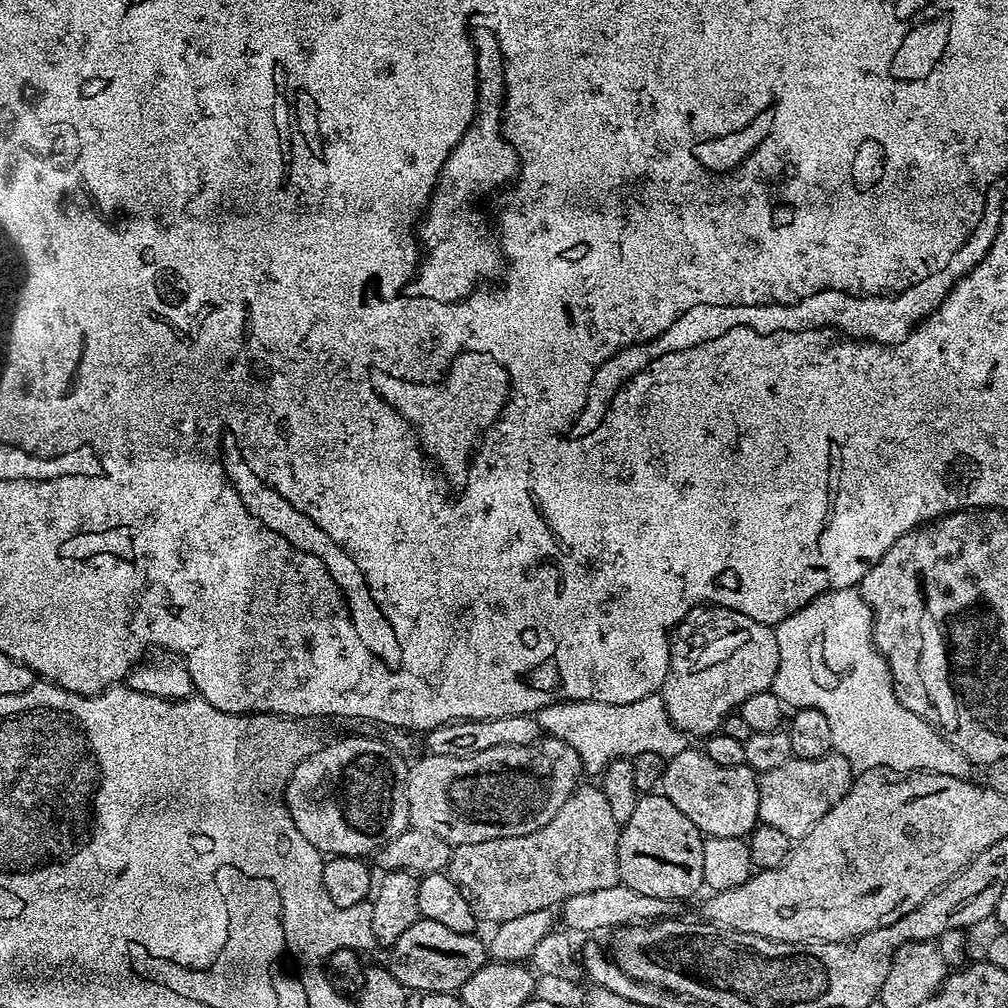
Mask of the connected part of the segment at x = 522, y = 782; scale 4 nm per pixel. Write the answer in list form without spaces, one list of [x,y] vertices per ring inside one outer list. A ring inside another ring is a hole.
[[[550,735],[530,746],[494,746],[494,750],[482,750],[482,754],[473,756],[421,756],[421,760],[408,764],[409,825],[426,830],[426,834],[438,834],[438,838],[453,846],[490,842],[494,838],[518,838],[542,830],[542,826],[558,814],[562,802],[576,791],[576,779],[582,776],[576,751]]]

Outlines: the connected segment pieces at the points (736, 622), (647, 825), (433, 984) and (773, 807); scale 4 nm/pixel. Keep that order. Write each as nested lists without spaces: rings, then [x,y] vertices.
[[[694,607],[670,636],[668,673],[662,689],[666,714],[679,732],[692,738],[708,738],[719,733],[721,722],[733,715],[748,698],[769,691],[777,670],[778,642],[775,631],[769,625],[754,622],[754,618],[746,618],[746,614],[738,614],[729,608]]]
[[[645,793],[641,795],[634,806],[629,821],[620,829],[619,836],[619,874],[621,883],[637,890],[638,894],[649,895],[663,900],[685,901],[703,887],[702,874],[704,835],[694,826],[694,822],[678,810],[663,793]]]
[[[418,919],[390,946],[394,978],[412,992],[459,993],[462,982],[486,962],[486,944],[478,937],[473,933],[455,933],[440,922]]]
[[[834,750],[822,758],[794,758],[785,762],[783,766],[777,766],[775,770],[759,777],[759,823],[774,826],[774,830],[782,830],[782,834],[786,834],[794,842],[801,840],[848,793],[853,779],[854,770],[850,762],[846,762],[846,758],[842,758]]]

